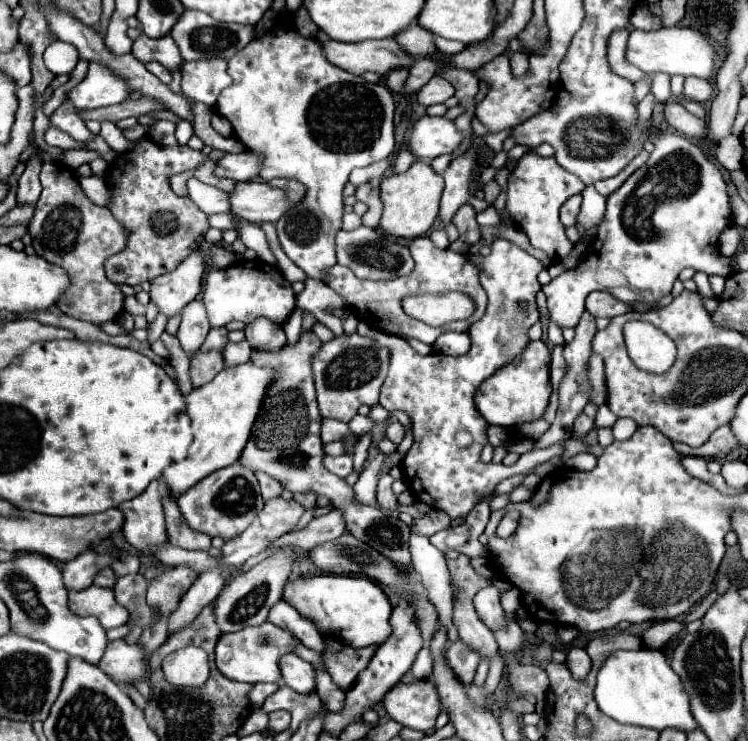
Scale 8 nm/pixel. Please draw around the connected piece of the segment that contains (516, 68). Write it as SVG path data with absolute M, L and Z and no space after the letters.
M506 51L504 53L510 59L512 65L512 73L514 75L524 75L528 69L528 55L526 53L514 53L514 51Z

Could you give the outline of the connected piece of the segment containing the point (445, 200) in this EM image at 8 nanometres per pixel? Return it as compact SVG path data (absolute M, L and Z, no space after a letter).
M470 147L464 153L460 153L456 159L452 159L450 167L444 173L446 187L442 193L440 215L438 215L444 225L452 221L460 205L469 203L477 212L483 211L489 205L484 199L478 199L470 194L470 179L476 169L476 157L478 157L478 149Z

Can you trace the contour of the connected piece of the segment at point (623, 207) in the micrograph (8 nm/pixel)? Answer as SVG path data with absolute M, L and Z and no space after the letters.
M660 133L654 141L654 151L650 153L650 159L644 163L644 167L636 169L624 181L624 185L606 199L604 221L598 227L596 239L590 243L592 253L590 255L586 253L586 257L578 263L576 269L564 271L560 277L552 279L548 285L542 287L546 295L550 321L554 321L560 329L576 327L584 313L584 301L592 291L610 291L616 299L624 303L654 305L672 291L678 273L686 267L704 271L708 275L728 277L732 273L730 271L732 259L720 257L718 237L722 229L730 225L730 221L732 213L728 205L726 181L718 165L696 143L680 135Z

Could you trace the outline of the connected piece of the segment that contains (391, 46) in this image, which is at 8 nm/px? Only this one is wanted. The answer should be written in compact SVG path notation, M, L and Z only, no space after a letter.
M394 39L380 41L360 41L360 43L340 43L340 41L320 41L324 45L324 55L332 65L362 75L366 71L376 71L384 75L394 67L408 67L410 55L404 53Z

